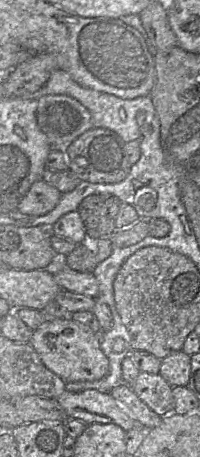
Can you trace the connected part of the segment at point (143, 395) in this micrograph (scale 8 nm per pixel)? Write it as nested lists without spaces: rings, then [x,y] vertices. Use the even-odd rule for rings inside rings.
[[[140,371],[131,388],[159,416],[165,417],[174,412],[173,387],[159,373],[150,374]]]

